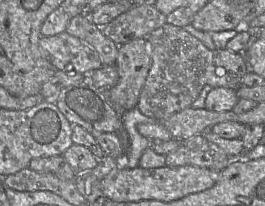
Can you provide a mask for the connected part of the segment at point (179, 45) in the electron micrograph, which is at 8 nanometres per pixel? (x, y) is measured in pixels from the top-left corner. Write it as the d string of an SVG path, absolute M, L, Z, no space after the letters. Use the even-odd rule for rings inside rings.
M166 23L144 38L151 45L152 64L137 107L157 121L191 107L205 85L237 89L249 69L244 53L227 48L210 50L183 27Z

